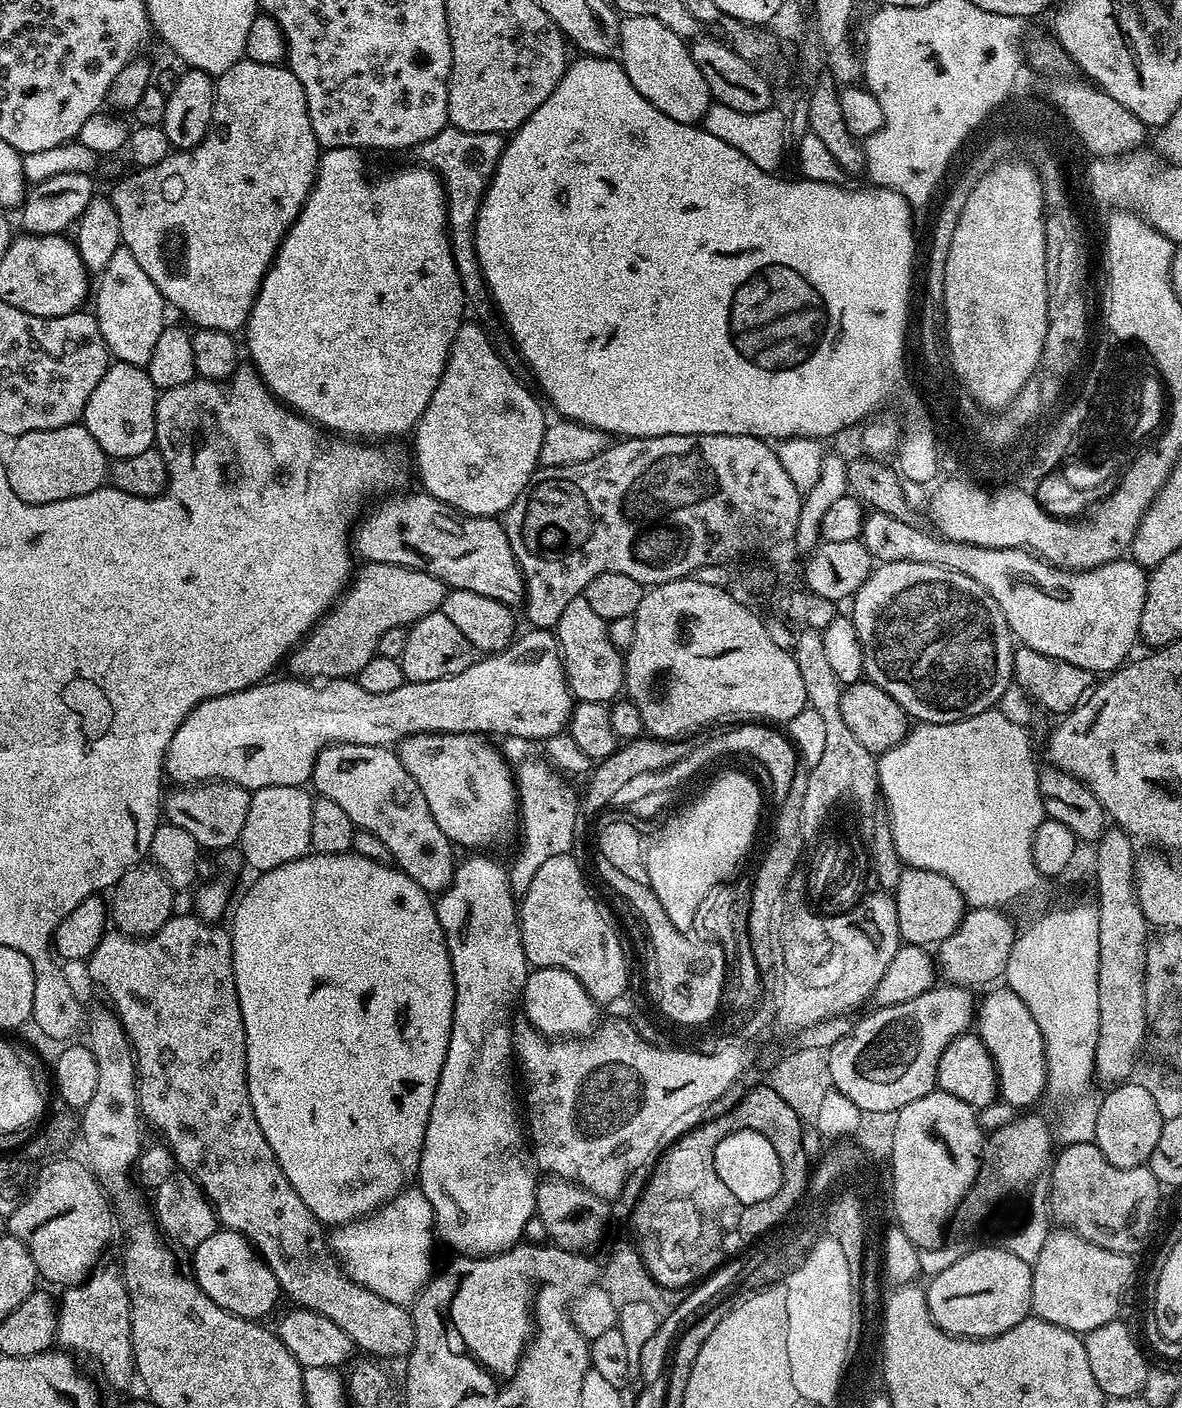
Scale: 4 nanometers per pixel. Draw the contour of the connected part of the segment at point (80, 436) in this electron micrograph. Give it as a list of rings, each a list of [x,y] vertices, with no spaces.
[[[83,423],[62,426],[54,430],[34,430],[11,441],[12,449],[6,457],[6,478],[10,478],[10,490],[22,498],[27,504],[45,504],[46,502],[62,502],[62,498],[78,498],[82,494],[90,494],[94,490],[105,487],[110,476],[110,457],[94,442],[94,434],[86,430]]]

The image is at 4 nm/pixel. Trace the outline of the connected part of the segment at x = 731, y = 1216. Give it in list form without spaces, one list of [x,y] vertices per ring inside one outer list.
[[[751,1087],[729,1112],[705,1119],[677,1140],[673,1140],[655,1161],[657,1164],[640,1196],[640,1201],[636,1204],[636,1209],[632,1212],[632,1232],[636,1235],[635,1251],[638,1253],[643,1271],[651,1279],[653,1276],[664,1288],[687,1289],[711,1276],[725,1263],[724,1235],[737,1231],[742,1205],[738,1198],[734,1198],[734,1194],[730,1194],[726,1182],[718,1179],[714,1170],[714,1150],[718,1142],[722,1142],[722,1138],[743,1128],[755,1128],[758,1134],[762,1134],[762,1138],[770,1138],[770,1146],[774,1146],[782,1166],[788,1164],[788,1168],[792,1168],[792,1184],[796,1184],[796,1188],[800,1188],[800,1184],[810,1184],[810,1167],[804,1162],[804,1152],[809,1145],[805,1144],[800,1148],[801,1144],[806,1142],[803,1138],[805,1121],[801,1120],[793,1107],[772,1087],[760,1087]]]

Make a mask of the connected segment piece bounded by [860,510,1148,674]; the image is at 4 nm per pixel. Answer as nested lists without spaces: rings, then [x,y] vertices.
[[[872,510],[865,515],[864,525],[860,527],[860,540],[872,555],[873,561],[882,564],[926,562],[930,566],[965,572],[967,576],[974,578],[974,582],[978,582],[978,586],[982,586],[992,595],[994,602],[998,602],[1013,637],[1023,647],[1038,654],[1070,662],[1093,674],[1111,674],[1133,655],[1132,647],[1138,644],[1142,606],[1146,606],[1148,589],[1148,572],[1135,560],[1121,558],[1085,572],[1070,572],[1067,568],[1055,568],[1027,548],[983,548],[977,544],[959,544],[957,540],[941,538],[931,531],[923,532],[915,526],[915,523],[900,521],[890,513]]]

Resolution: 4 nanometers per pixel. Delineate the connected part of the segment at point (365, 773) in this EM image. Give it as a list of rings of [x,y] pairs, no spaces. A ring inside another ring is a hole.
[[[332,744],[323,748],[312,767],[311,787],[320,796],[330,798],[341,810],[346,810],[346,818],[356,828],[370,830],[394,854],[395,867],[414,878],[418,886],[422,886],[430,894],[439,894],[447,888],[456,870],[457,857],[452,857],[454,845],[442,834],[442,826],[430,814],[430,806],[426,806],[426,798],[422,798],[422,790],[418,790],[418,782],[410,778],[406,766],[402,766],[399,755],[391,747],[378,744]]]

